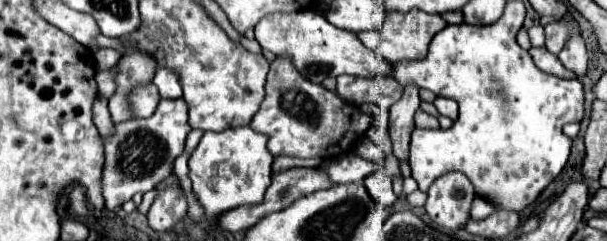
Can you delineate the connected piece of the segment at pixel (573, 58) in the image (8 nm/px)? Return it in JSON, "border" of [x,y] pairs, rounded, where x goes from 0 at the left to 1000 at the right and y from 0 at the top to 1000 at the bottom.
{"border":[[[942,120],[942,162],[932,178],[929,212],[919,228],[919,245],[926,253],[926,270],[932,286],[939,286],[952,328],[959,311],[965,311],[965,253],[969,253],[969,228],[965,228],[965,187],[962,187],[962,162],[956,154],[956,137],[949,120]]]}

